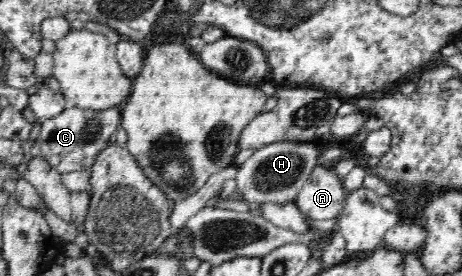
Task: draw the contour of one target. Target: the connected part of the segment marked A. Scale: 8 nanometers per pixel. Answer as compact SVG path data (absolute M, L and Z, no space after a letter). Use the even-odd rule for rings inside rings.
M320 164L303 184L293 202L305 218L337 219L345 207L346 194L343 179L335 174L333 167L324 168Z

